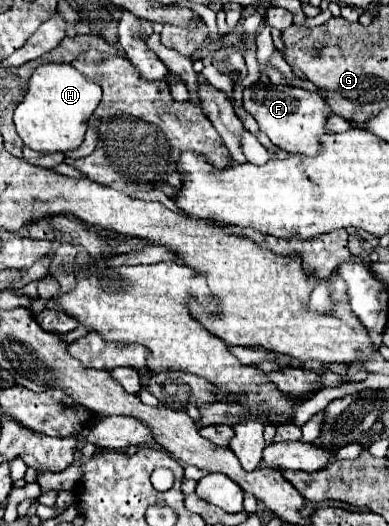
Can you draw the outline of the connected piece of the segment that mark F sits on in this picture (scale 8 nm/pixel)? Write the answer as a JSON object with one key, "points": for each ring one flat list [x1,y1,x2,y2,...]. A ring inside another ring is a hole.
{"points":[[260,77,254,85,244,89,244,107,258,121,260,131,266,133,268,139,282,151,292,155,316,155,320,147,316,139,326,133,326,103,320,95,300,87,272,85,264,81,264,77]]}

